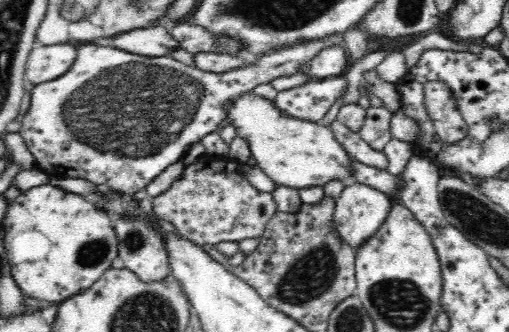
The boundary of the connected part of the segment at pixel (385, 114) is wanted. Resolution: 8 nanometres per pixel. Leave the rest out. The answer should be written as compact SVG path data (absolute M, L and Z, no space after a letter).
M370 107L366 110L366 118L359 135L374 149L382 151L393 139L391 118L393 113L386 107Z

